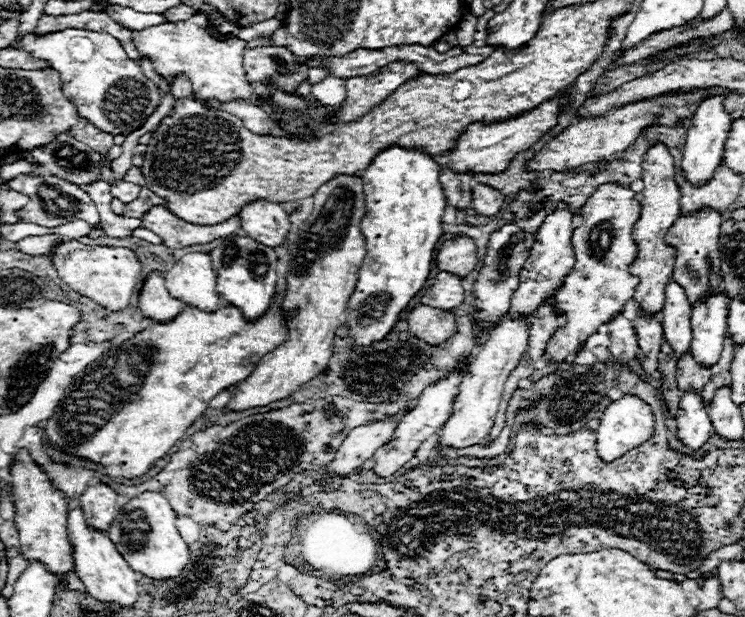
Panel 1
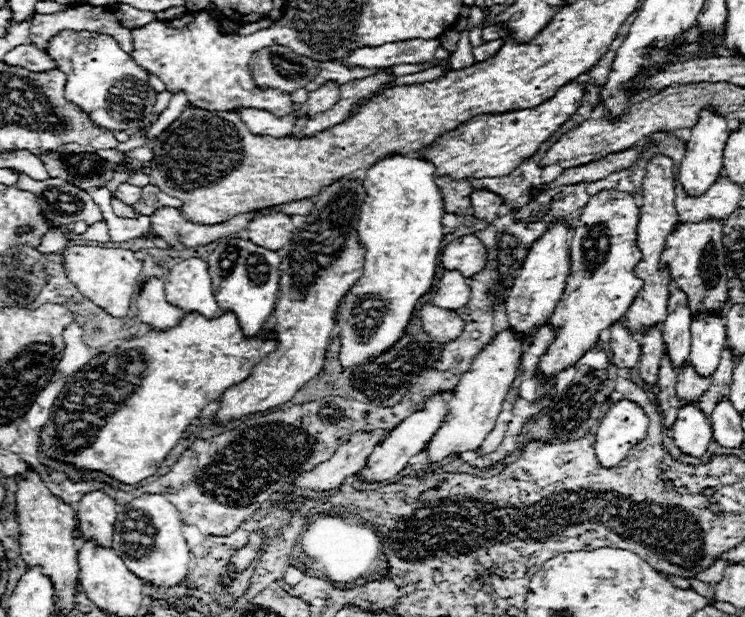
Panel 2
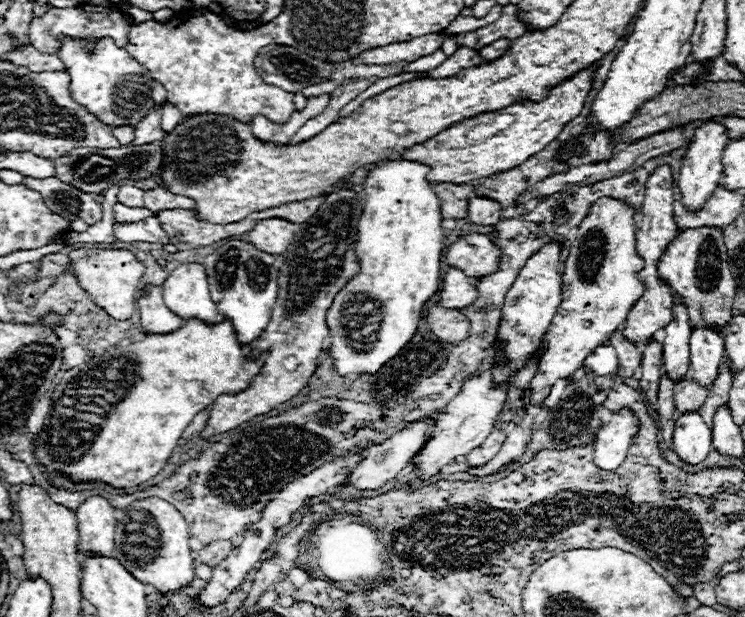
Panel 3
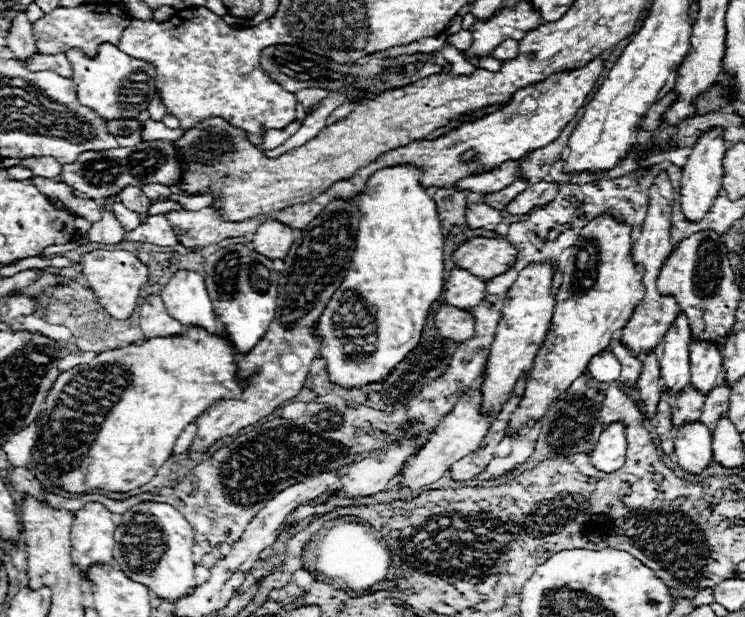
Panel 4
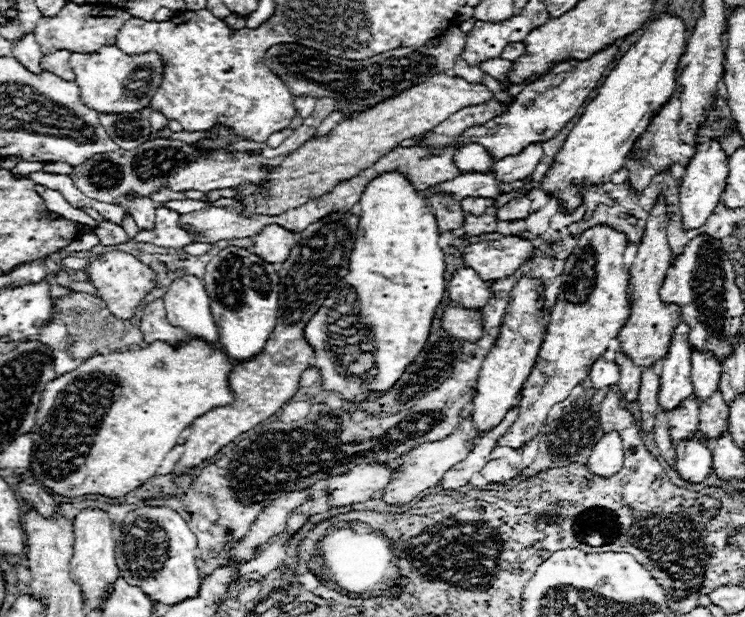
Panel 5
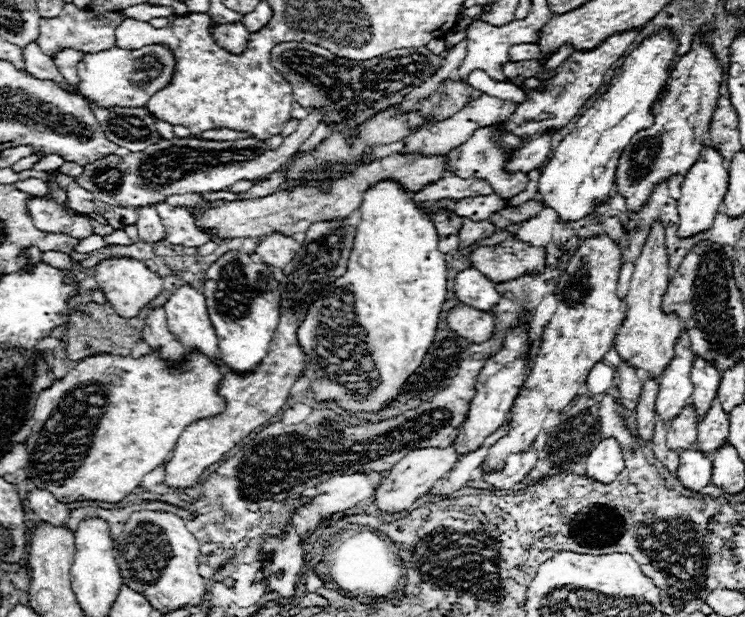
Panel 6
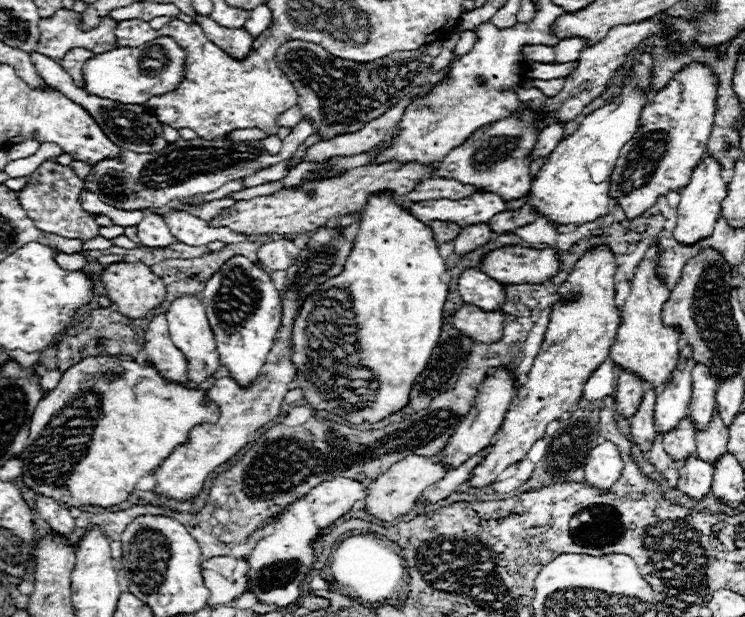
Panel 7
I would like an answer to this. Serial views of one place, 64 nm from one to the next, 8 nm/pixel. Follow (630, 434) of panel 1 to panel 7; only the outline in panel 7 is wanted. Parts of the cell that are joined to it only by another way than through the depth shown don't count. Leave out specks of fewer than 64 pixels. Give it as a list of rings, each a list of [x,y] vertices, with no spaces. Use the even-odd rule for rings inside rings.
[[[602,442],[586,458],[586,482],[590,486],[608,490],[618,480],[622,468],[624,464],[616,444]]]

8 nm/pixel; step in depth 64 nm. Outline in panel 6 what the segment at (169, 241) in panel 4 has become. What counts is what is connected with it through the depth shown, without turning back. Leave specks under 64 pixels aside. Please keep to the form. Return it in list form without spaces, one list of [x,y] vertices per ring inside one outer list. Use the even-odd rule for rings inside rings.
[[[158,204],[156,206],[158,216],[162,218],[162,224],[166,228],[166,242],[168,244],[182,244],[182,246],[202,246],[210,240],[226,242],[228,238],[214,238],[208,230],[196,226],[194,216],[188,210],[174,208],[170,204]]]

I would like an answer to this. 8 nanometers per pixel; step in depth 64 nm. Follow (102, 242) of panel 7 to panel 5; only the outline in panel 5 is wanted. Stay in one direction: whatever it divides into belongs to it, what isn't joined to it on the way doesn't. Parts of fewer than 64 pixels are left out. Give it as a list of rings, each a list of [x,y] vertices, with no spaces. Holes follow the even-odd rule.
[[[88,233],[77,237],[76,240],[70,244],[70,246],[63,248],[63,250],[71,252],[88,251],[98,244],[100,244],[98,237],[94,233]]]

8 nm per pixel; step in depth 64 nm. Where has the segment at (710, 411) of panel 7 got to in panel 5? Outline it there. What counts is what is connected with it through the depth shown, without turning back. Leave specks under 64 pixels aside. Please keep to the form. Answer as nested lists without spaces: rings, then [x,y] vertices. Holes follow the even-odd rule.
[[[692,350],[692,384],[698,400],[708,400],[720,384],[720,364],[716,358]]]

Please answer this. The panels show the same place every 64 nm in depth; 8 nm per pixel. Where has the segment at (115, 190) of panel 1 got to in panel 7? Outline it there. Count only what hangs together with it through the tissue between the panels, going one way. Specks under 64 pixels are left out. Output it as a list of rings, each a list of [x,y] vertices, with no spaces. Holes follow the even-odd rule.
[[[146,214],[146,218],[136,228],[138,228],[138,238],[140,238],[142,246],[168,248],[168,246],[176,244],[166,222],[156,214]]]

